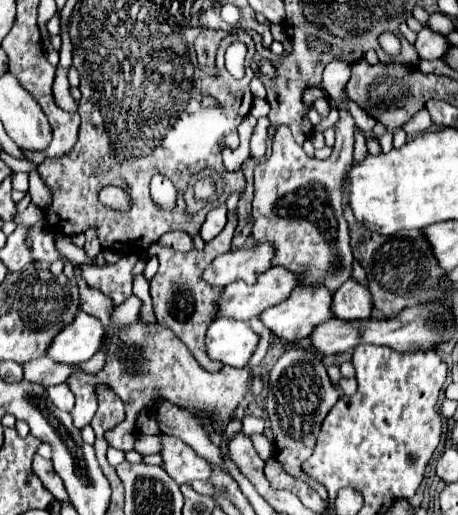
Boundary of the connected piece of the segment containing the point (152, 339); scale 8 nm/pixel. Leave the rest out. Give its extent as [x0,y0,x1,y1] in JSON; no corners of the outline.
[66,268,248,452]

